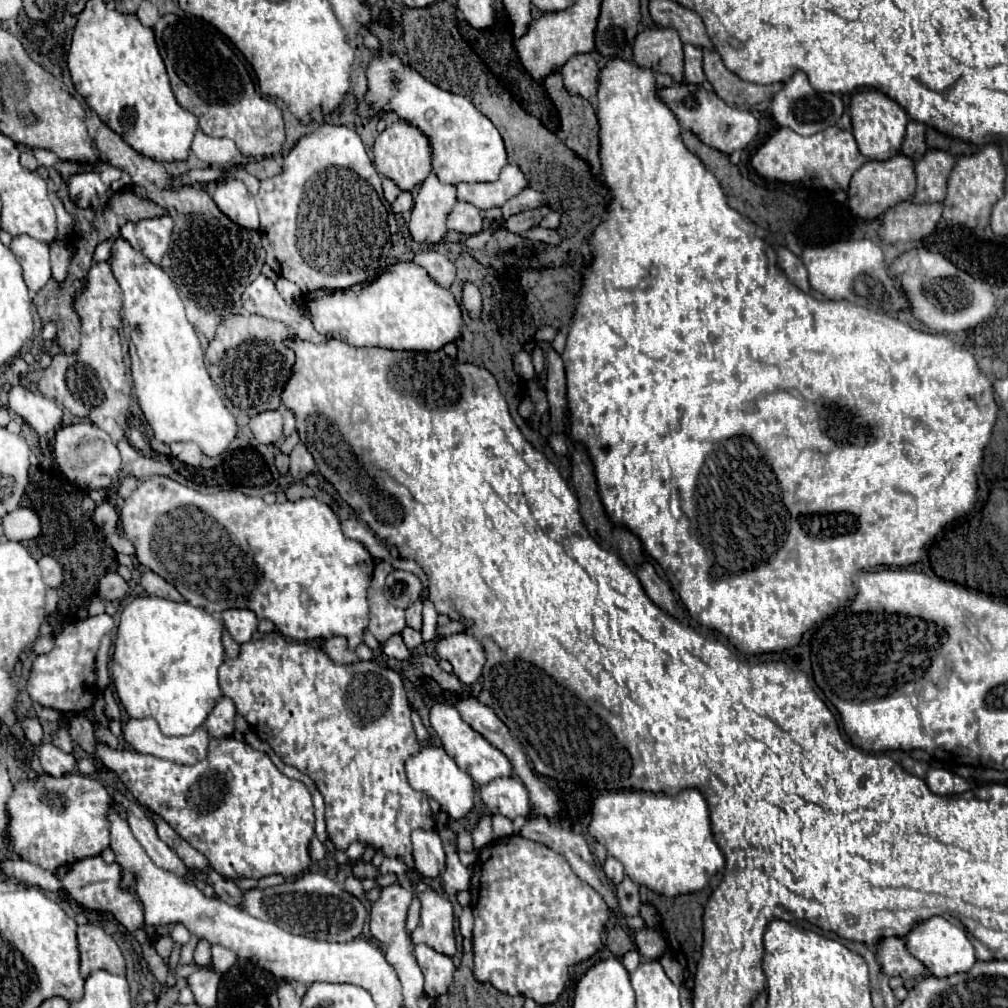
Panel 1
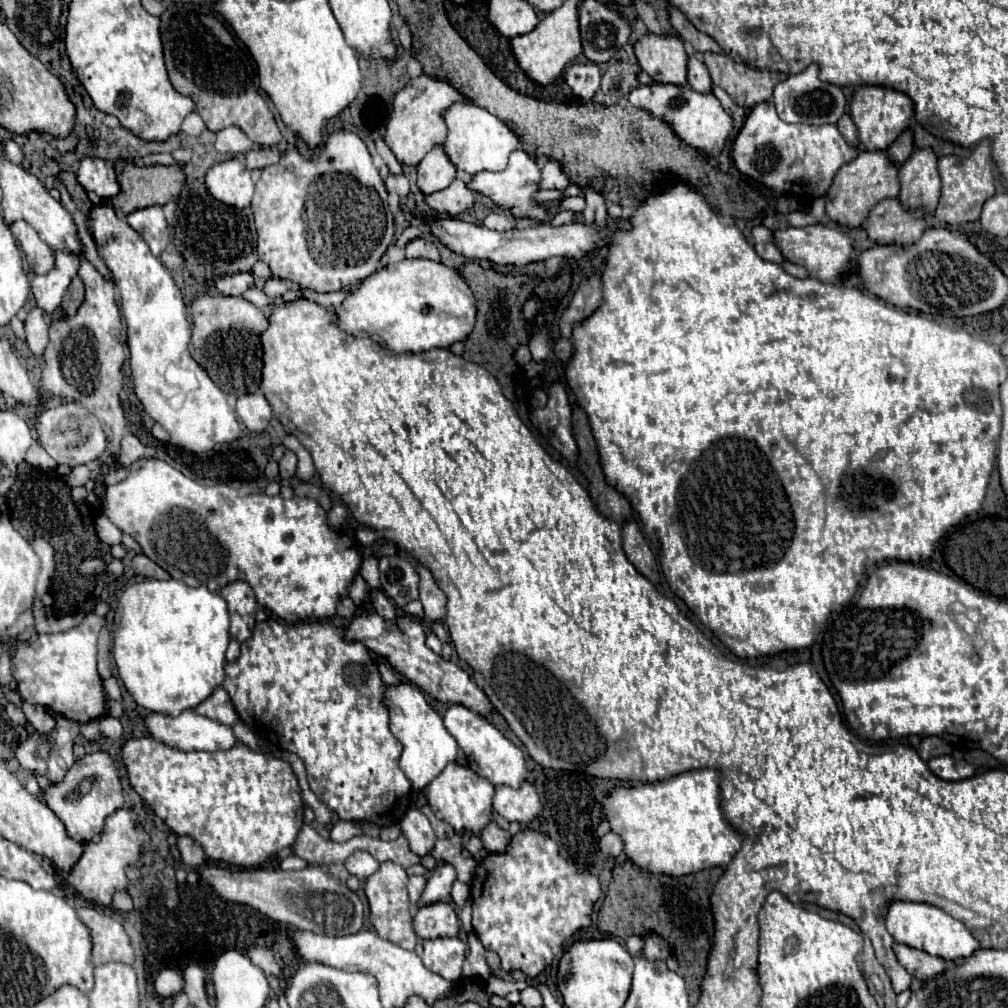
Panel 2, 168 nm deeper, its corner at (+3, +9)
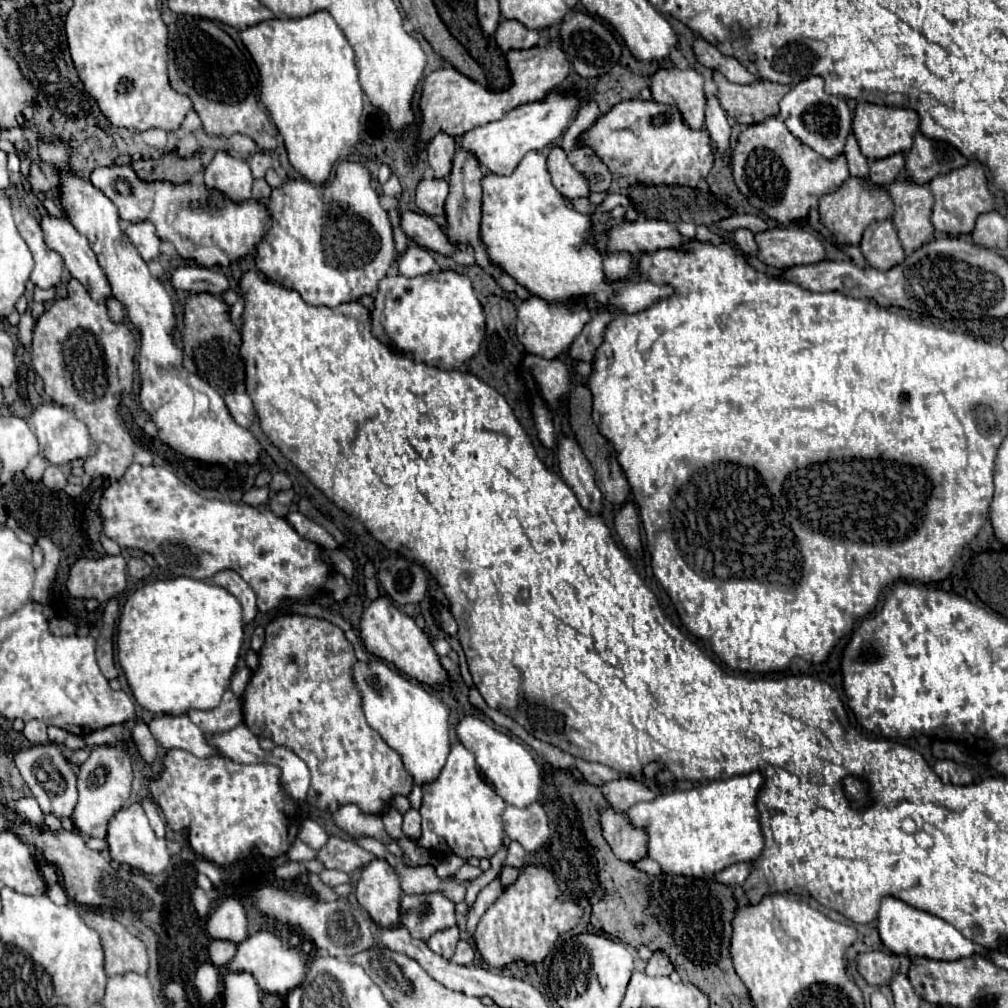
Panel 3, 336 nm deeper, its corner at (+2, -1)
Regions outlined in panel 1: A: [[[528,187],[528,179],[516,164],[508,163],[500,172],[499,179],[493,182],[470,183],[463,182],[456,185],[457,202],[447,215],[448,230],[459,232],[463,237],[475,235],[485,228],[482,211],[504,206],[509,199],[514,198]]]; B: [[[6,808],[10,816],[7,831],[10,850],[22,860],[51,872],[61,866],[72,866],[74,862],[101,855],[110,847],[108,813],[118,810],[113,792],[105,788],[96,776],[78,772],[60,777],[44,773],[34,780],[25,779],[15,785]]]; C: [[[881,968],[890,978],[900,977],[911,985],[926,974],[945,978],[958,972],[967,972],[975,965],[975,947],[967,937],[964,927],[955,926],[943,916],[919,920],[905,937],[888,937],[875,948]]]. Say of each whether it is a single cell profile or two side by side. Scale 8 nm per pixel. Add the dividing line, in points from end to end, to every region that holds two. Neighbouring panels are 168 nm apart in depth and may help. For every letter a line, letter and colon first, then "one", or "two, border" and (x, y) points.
A: two, border (457, 199), (469, 201), (482, 210)
B: one
C: two, border (902, 937), (906, 949), (923, 964), (928, 973)

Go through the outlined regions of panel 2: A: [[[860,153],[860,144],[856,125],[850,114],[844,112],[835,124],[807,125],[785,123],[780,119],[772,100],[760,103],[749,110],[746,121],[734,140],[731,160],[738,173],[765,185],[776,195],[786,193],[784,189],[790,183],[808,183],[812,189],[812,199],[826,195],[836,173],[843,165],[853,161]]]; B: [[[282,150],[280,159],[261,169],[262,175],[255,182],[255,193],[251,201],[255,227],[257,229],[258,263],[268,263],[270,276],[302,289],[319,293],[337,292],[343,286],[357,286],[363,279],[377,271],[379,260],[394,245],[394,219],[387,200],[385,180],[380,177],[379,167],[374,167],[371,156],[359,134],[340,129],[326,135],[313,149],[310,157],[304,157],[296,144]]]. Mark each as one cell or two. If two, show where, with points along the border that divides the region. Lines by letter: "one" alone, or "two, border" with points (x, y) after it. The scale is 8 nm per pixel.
A: two, border (835, 123), (839, 132), (850, 143), (859, 146)
B: one

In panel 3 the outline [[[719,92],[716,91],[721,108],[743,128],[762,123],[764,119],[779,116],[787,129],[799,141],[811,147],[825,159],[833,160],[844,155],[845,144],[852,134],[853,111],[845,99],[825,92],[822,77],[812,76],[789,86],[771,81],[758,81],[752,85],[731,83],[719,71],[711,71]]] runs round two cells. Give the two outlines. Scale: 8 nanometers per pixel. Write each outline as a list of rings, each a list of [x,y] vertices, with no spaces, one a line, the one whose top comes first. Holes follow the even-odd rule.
[[[711,71],[719,92],[721,108],[743,128],[762,123],[764,119],[779,115],[779,102],[791,90],[791,86],[771,81],[758,81],[752,85],[731,83],[719,71]]]
[[[812,76],[798,81],[779,102],[779,117],[799,141],[825,159],[844,155],[845,144],[852,134],[853,111],[845,99],[825,92],[822,77]]]

